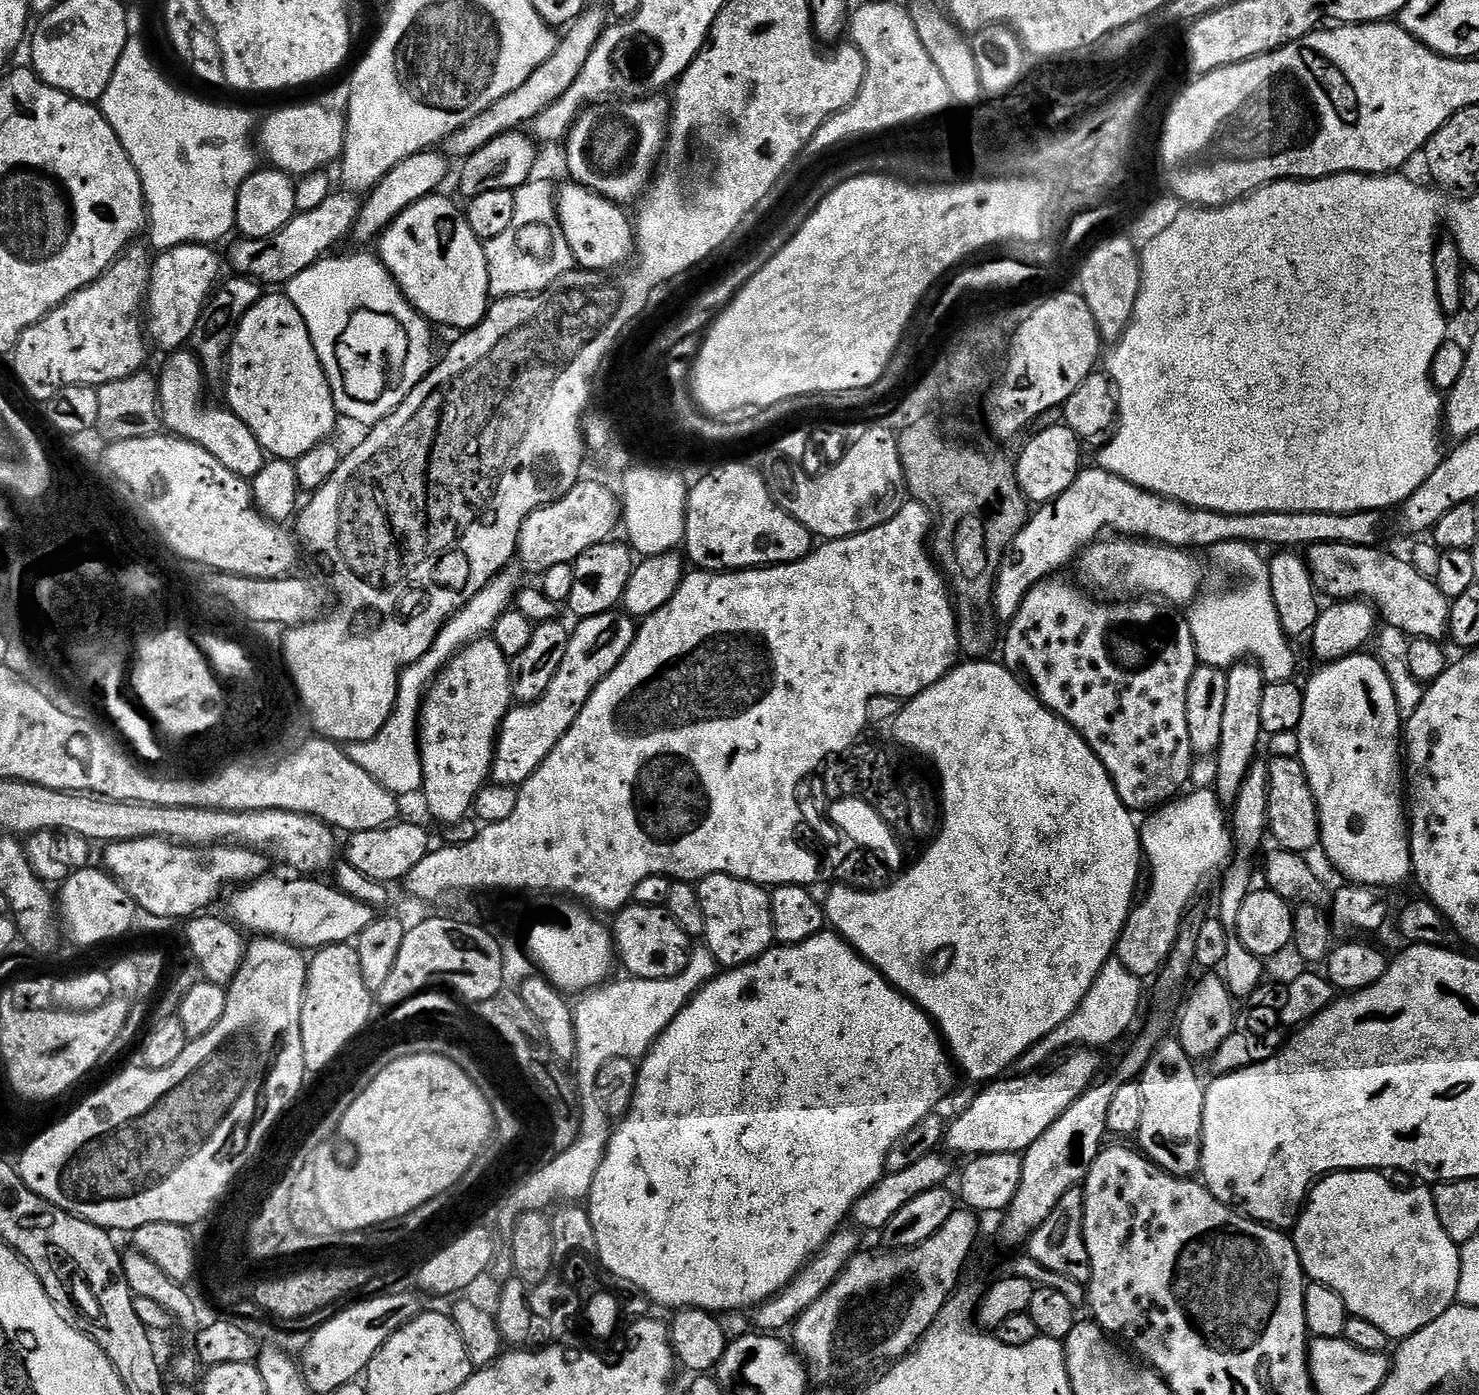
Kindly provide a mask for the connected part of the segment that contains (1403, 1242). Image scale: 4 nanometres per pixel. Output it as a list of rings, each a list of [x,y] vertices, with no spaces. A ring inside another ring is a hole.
[[[1376,1170],[1331,1172],[1323,1176],[1308,1193],[1304,1213],[1298,1218],[1291,1237],[1309,1281],[1334,1290],[1342,1298],[1349,1316],[1366,1318],[1366,1322],[1399,1342],[1434,1322],[1434,1318],[1457,1303],[1460,1250],[1450,1234],[1442,1230],[1438,1210],[1434,1210],[1434,1198],[1427,1187],[1416,1186],[1420,1188],[1403,1192],[1384,1176],[1387,1175]]]

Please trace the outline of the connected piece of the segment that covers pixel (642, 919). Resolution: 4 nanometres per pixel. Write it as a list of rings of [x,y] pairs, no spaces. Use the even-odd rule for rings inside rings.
[[[635,902],[615,913],[616,925],[611,925],[614,956],[617,961],[624,963],[624,968],[629,977],[637,980],[661,980],[674,978],[682,974],[688,965],[688,957],[694,951],[693,941],[674,922],[667,907],[642,906]]]

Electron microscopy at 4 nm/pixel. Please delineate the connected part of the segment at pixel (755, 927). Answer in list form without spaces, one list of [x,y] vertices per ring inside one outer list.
[[[714,874],[699,881],[698,891],[706,918],[702,940],[721,969],[741,968],[773,947],[776,935],[774,918],[770,914],[770,895],[761,885],[726,874]]]

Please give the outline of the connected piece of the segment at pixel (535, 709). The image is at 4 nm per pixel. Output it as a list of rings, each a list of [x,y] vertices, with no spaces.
[[[620,610],[603,612],[597,616],[586,616],[577,624],[580,625],[576,629],[574,627],[571,629],[566,654],[562,658],[562,666],[558,666],[554,678],[550,678],[550,686],[546,686],[540,699],[533,700],[531,704],[513,706],[504,715],[504,720],[500,724],[500,733],[496,736],[496,753],[492,758],[491,783],[519,789],[521,784],[528,781],[530,774],[534,774],[534,770],[538,770],[538,766],[542,766],[542,762],[546,762],[550,750],[554,750],[554,746],[558,746],[558,742],[564,737],[566,730],[570,730],[570,726],[574,726],[578,714],[582,714],[582,706],[586,706],[590,694],[620,665],[626,650],[630,650],[630,646],[634,642],[638,627],[637,621],[633,617]]]

